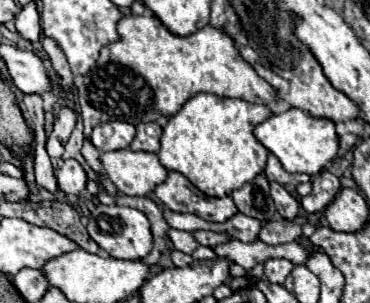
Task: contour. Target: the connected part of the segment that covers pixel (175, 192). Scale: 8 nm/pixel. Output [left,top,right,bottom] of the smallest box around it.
[154,171,238,223]

